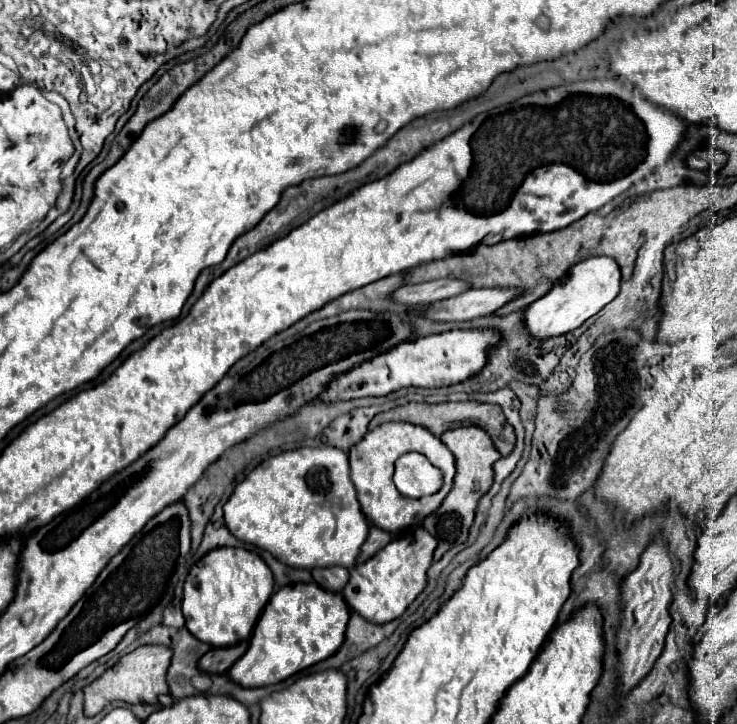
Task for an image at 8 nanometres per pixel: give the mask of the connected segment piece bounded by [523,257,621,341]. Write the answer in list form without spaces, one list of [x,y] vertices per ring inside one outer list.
[[[591,257],[577,265],[573,265],[553,287],[547,295],[533,301],[523,309],[523,325],[531,339],[549,339],[559,337],[565,333],[575,331],[581,327],[589,317],[601,311],[609,301],[613,301],[619,293],[621,271],[613,259],[607,257]]]

